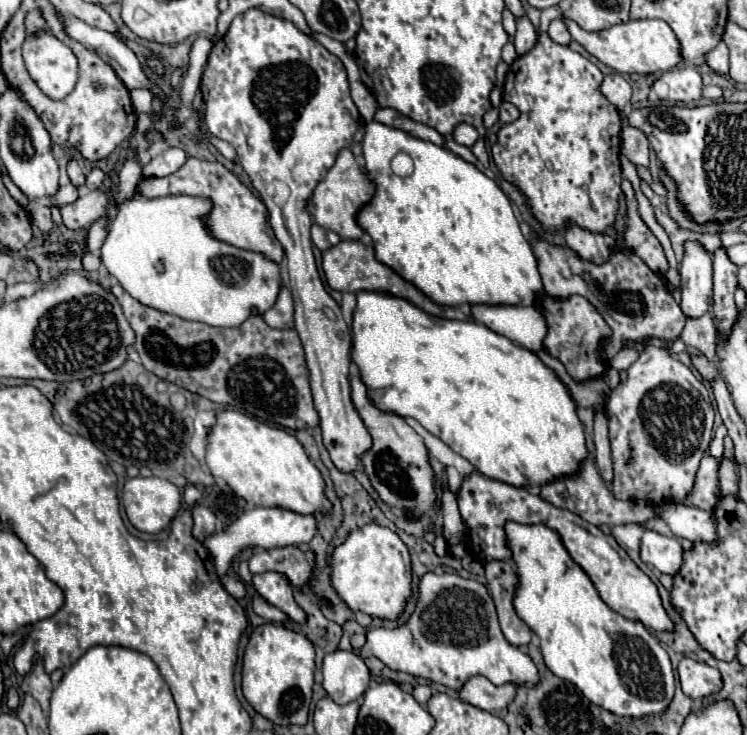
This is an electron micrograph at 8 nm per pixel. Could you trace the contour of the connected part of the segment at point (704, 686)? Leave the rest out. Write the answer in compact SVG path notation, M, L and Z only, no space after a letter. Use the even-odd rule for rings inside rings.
M688 656L680 660L678 676L684 694L690 696L692 700L700 700L722 688L722 678L716 668L710 668L708 664L692 660Z

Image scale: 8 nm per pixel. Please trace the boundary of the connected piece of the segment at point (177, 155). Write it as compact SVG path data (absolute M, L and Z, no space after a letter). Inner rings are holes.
M168 148L166 152L154 156L150 160L150 164L144 168L144 176L168 176L172 172L176 172L182 164L186 162L186 154L182 148Z

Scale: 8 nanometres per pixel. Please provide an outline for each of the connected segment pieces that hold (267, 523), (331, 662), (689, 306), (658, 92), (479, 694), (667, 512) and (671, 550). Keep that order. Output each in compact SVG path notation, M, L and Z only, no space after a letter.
M252 508L238 516L234 522L230 522L224 530L210 534L202 544L208 548L216 574L224 576L230 562L246 548L282 548L282 546L298 546L304 542L310 542L316 534L316 522L314 516L302 516L290 510L282 508Z
M334 650L324 656L322 676L322 688L336 704L358 700L370 680L364 660L358 654L344 650Z
M698 240L684 242L684 260L680 264L682 274L682 312L690 318L698 318L708 312L712 304L712 254Z
M684 66L664 72L650 90L650 100L692 102L702 96L702 78L696 68Z
M472 676L458 690L458 698L462 702L468 702L468 704L480 708L480 710L486 710L486 712L494 712L494 710L506 708L512 702L514 694L516 694L516 686L514 684L494 686L484 676Z
M669 503L663 511L657 513L669 525L678 538L696 540L714 540L716 528L712 528L712 514L690 504Z
M644 530L640 556L646 564L652 564L662 574L674 576L680 570L682 552L684 550L676 538L668 538L668 536L656 534L652 530Z

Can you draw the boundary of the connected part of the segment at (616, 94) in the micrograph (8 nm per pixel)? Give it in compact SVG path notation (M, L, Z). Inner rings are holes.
M608 74L604 76L602 84L600 84L600 92L608 98L608 102L612 102L620 112L626 108L626 104L632 98L632 88L626 82L624 76L620 74Z

